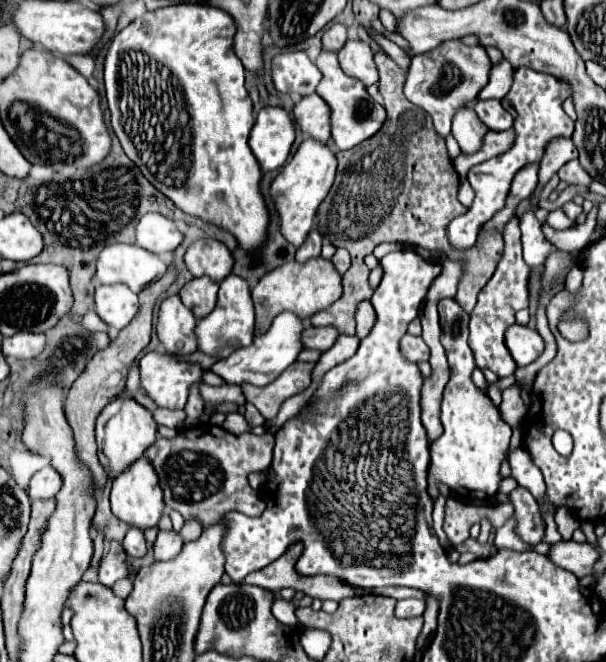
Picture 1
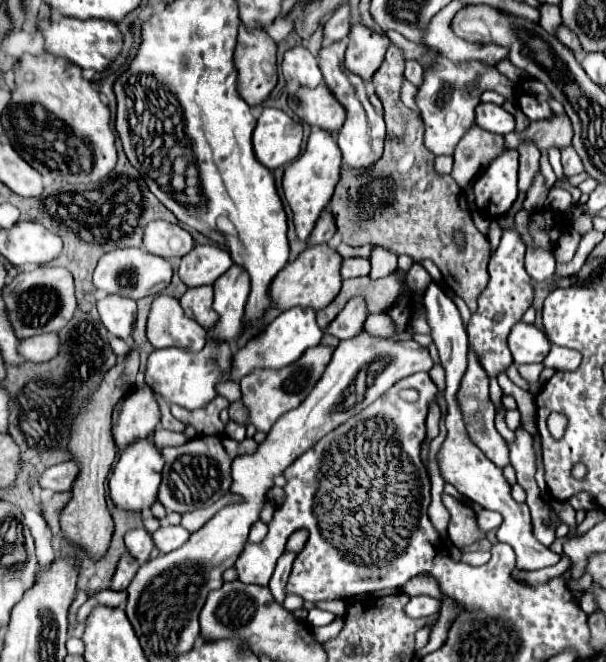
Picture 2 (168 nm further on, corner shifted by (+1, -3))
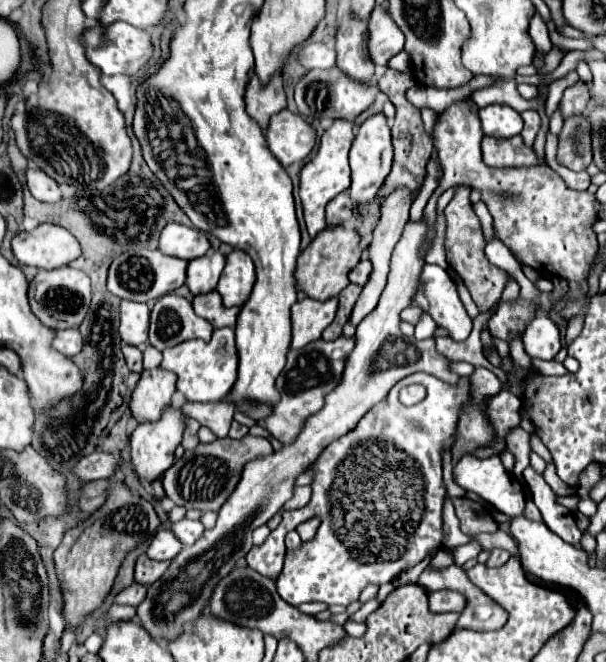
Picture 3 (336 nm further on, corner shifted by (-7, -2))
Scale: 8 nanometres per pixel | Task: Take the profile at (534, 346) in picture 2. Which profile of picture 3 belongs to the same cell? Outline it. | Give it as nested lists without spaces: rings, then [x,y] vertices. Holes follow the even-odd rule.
[[[537,315],[523,333],[523,343],[525,351],[529,357],[539,357],[539,359],[555,359],[555,355],[561,349],[561,337],[557,325],[545,317]]]

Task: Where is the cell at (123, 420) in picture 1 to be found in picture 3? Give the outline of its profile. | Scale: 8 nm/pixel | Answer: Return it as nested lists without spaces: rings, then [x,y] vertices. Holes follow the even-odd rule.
[[[155,367],[141,373],[141,379],[131,395],[131,411],[139,423],[157,421],[161,411],[171,403],[171,395],[175,393],[177,375],[167,369]]]

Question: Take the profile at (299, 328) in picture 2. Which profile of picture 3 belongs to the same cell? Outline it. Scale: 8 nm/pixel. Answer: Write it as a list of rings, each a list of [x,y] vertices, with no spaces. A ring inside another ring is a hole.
[[[305,297],[293,305],[293,349],[301,349],[311,341],[317,341],[325,327],[331,325],[337,311],[337,297],[327,301],[315,301]]]

